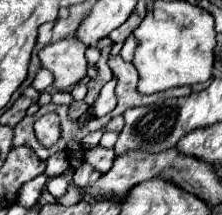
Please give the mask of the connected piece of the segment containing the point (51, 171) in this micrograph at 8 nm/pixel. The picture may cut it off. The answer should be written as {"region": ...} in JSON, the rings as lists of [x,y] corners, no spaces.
{"region":[[[54,155],[54,157],[50,157],[50,159],[46,161],[46,171],[44,171],[44,175],[46,175],[48,179],[52,179],[52,177],[58,177],[58,175],[66,173],[68,167],[70,167],[70,163],[68,163],[68,157],[66,157],[66,155]]]}

